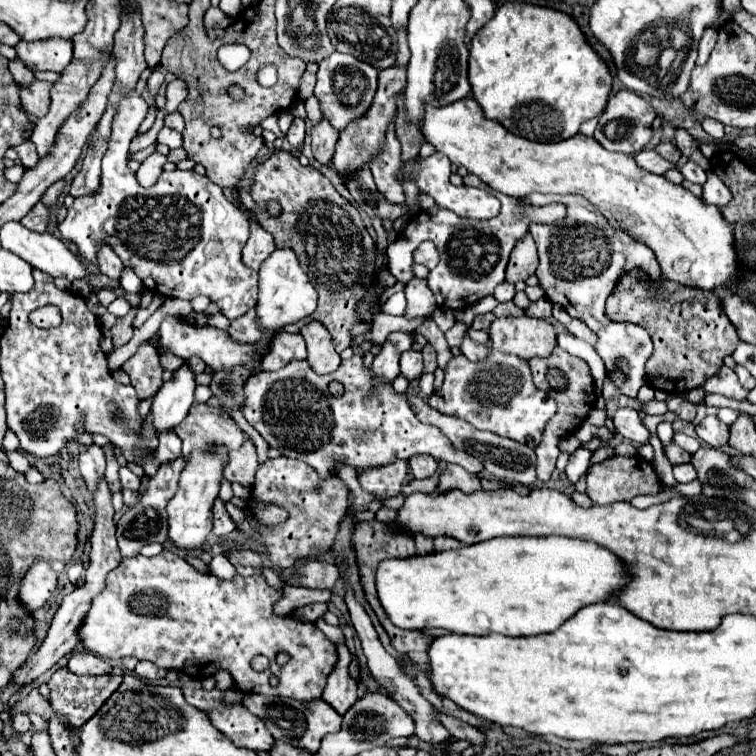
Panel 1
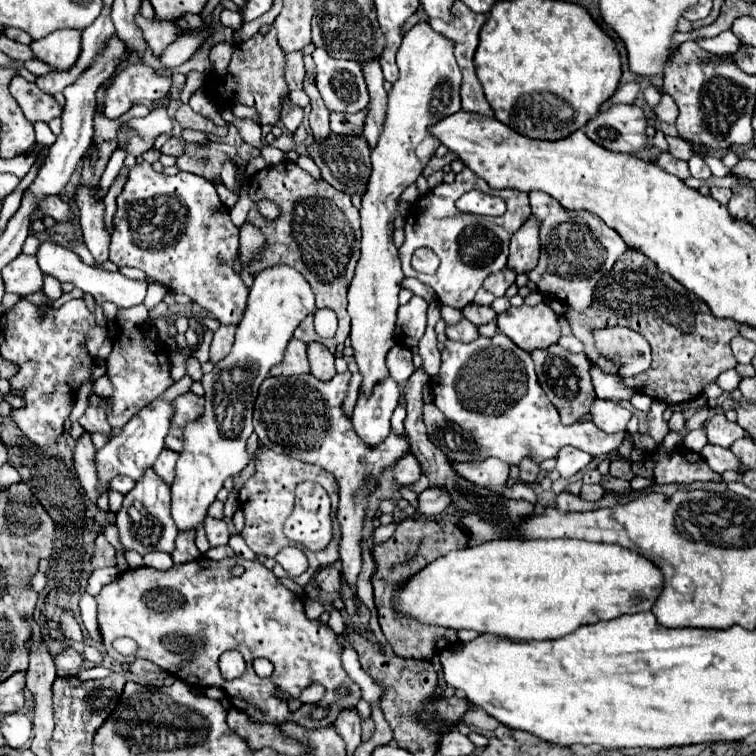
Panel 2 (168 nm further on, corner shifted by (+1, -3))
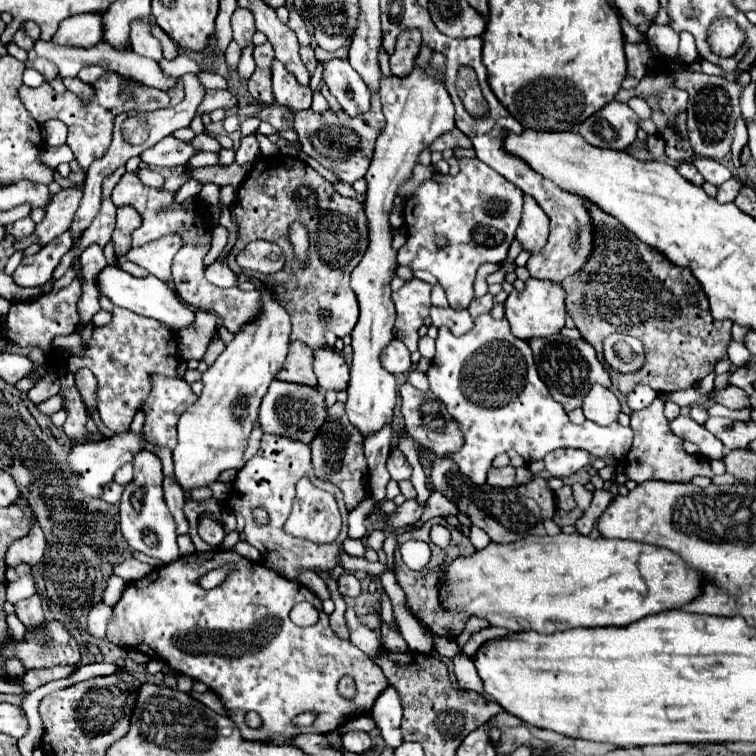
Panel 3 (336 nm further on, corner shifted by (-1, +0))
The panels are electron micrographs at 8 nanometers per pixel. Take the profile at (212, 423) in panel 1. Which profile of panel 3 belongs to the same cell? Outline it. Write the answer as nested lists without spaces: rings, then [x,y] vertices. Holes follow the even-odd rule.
[[[155,375],[151,377],[151,393],[145,397],[143,405],[139,407],[145,413],[145,425],[143,425],[143,435],[145,441],[157,447],[167,447],[175,449],[177,445],[177,421],[187,407],[191,407],[197,401],[197,395],[191,391],[189,383],[185,383],[179,377],[167,377],[167,375]]]

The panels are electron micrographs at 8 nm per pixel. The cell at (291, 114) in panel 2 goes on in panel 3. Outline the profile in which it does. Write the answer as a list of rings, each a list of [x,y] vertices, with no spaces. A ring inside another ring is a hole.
[[[273,61],[273,95],[281,105],[289,107],[293,113],[309,109],[311,93],[313,91],[309,87],[297,83],[293,73],[289,73],[281,61]]]

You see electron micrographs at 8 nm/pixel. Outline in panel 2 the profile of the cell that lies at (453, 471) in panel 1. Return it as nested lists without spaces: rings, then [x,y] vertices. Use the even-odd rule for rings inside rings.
[[[429,486],[425,492],[419,494],[419,512],[427,518],[439,516],[445,508],[449,508],[449,504],[451,504],[449,492],[445,492],[441,488]]]

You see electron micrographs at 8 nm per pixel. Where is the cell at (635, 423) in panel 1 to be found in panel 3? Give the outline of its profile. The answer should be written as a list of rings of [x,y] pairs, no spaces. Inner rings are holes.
[[[591,385],[589,393],[583,399],[581,409],[583,409],[585,417],[595,421],[597,425],[611,425],[613,421],[617,421],[621,405],[609,389],[605,389],[601,385]]]

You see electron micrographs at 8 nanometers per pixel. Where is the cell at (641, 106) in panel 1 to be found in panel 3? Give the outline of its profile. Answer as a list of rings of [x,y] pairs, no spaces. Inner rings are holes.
[[[611,101],[579,125],[579,135],[595,147],[625,151],[637,139],[637,119],[627,103]]]

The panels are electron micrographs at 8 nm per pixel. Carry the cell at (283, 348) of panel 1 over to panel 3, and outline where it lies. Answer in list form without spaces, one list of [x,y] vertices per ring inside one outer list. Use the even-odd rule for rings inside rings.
[[[301,341],[291,343],[285,365],[277,373],[277,379],[287,381],[287,383],[319,387],[315,381],[315,373],[313,373],[313,351]]]

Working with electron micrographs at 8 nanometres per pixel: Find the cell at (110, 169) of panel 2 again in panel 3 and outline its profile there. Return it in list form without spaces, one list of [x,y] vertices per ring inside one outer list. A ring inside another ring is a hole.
[[[65,231],[55,241],[47,243],[39,253],[25,257],[13,273],[13,281],[21,287],[43,287],[51,279],[61,257],[71,249],[71,245],[71,233]]]

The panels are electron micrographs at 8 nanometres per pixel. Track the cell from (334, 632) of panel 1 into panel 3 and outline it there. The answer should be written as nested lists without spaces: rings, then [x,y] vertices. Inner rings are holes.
[[[387,687],[371,709],[371,717],[379,727],[383,739],[401,739],[401,703],[393,687]]]

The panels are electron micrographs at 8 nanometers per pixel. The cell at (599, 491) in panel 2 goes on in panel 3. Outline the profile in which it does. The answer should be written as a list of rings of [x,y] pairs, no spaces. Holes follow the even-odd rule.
[[[573,485],[571,489],[573,489],[573,497],[575,497],[577,507],[579,507],[579,509],[587,509],[587,507],[591,505],[591,497],[593,497],[593,495],[591,495],[583,485]]]

